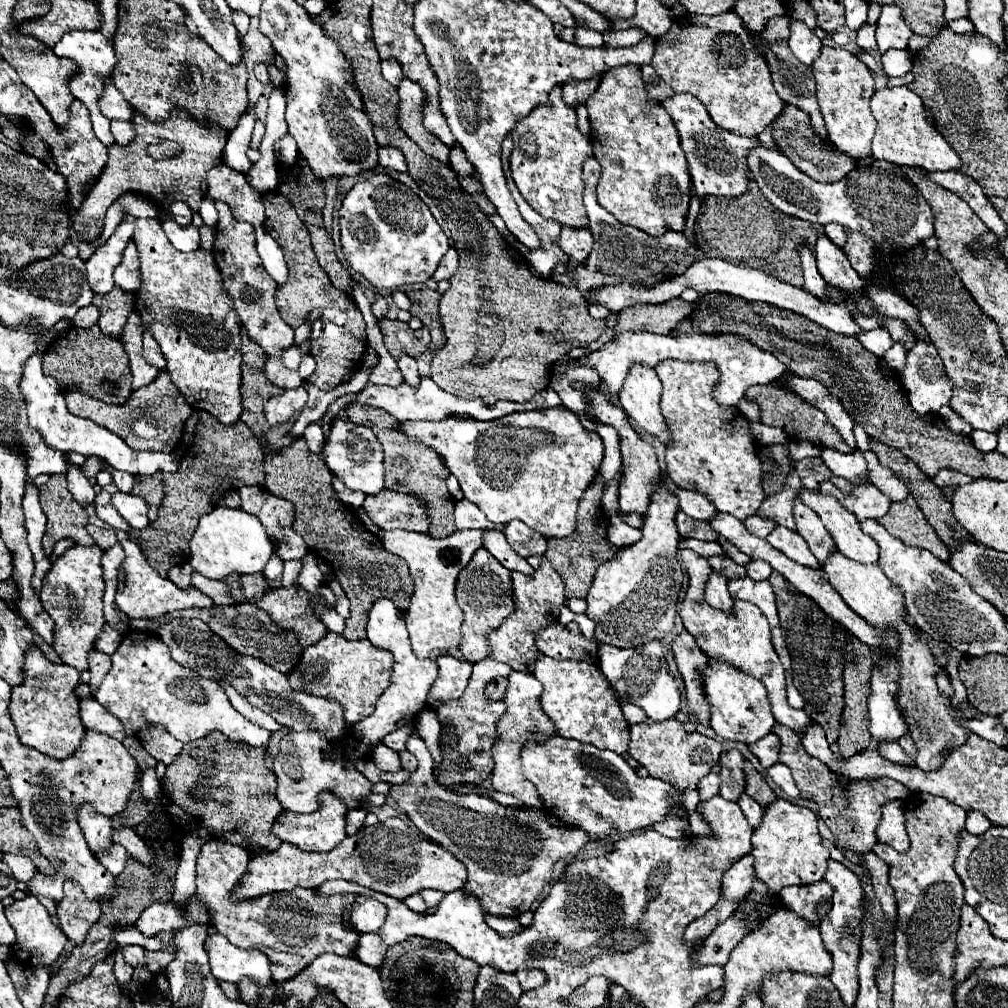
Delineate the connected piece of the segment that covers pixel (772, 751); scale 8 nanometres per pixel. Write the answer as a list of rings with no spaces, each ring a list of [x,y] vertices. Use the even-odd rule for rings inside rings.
[[[768,734],[764,738],[760,738],[760,742],[748,744],[748,750],[760,760],[760,764],[776,764],[778,760],[778,748],[780,748],[780,740],[774,734]]]

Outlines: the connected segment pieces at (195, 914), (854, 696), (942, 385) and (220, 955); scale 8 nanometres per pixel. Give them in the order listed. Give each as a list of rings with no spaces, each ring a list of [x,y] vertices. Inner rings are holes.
[[[196,894],[188,898],[188,910],[180,910],[178,906],[172,906],[172,902],[154,902],[148,906],[142,916],[136,922],[136,928],[144,936],[156,936],[156,934],[176,934],[176,930],[182,930],[188,926],[188,922],[200,922],[204,926],[212,924],[212,918],[208,918],[208,910],[196,902]]]
[[[854,636],[852,638],[852,646],[854,646],[854,652],[856,652],[856,662],[846,666],[844,668],[844,700],[846,700],[846,708],[844,708],[844,714],[842,714],[842,726],[840,726],[840,740],[838,740],[838,746],[840,746],[840,756],[842,758],[850,758],[854,754],[860,754],[862,750],[866,750],[870,746],[870,732],[868,732],[868,724],[870,724],[870,718],[868,718],[868,682],[870,682],[870,676],[872,676],[872,650],[862,644],[860,640],[856,640]]]
[[[918,342],[908,352],[903,369],[904,384],[907,384],[908,400],[919,414],[934,414],[950,402],[952,380],[946,378],[942,358],[934,344]]]
[[[218,932],[208,934],[204,942],[204,950],[208,952],[212,974],[218,980],[226,980],[234,984],[244,976],[254,978],[256,982],[262,982],[262,984],[272,980],[270,962],[266,954],[262,954],[260,950],[244,950],[244,948],[232,946],[228,938],[224,938]]]

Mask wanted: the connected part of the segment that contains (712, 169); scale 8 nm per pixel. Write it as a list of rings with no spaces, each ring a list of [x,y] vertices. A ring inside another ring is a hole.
[[[674,94],[666,102],[662,102],[662,106],[674,120],[674,126],[680,134],[680,144],[688,160],[690,180],[692,180],[692,188],[696,196],[698,198],[706,198],[706,196],[732,196],[734,198],[734,196],[744,194],[750,182],[748,154],[760,144],[758,138],[732,134],[716,126],[708,116],[706,106],[700,100],[696,100],[692,94]]]

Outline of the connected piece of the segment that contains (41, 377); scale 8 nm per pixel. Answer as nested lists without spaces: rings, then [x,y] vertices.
[[[36,354],[36,356],[28,358],[28,362],[24,366],[24,376],[22,376],[22,382],[20,382],[20,390],[26,398],[28,420],[42,434],[42,438],[48,446],[52,446],[56,450],[62,450],[62,452],[80,452],[84,456],[100,456],[112,468],[122,470],[122,472],[130,472],[130,474],[156,474],[156,472],[176,472],[178,470],[176,454],[130,450],[126,446],[126,442],[122,438],[118,438],[116,434],[112,434],[110,430],[106,430],[102,426],[96,426],[94,422],[90,422],[86,418],[78,418],[78,416],[70,414],[56,378],[46,376],[42,372],[42,356],[44,354]]]

